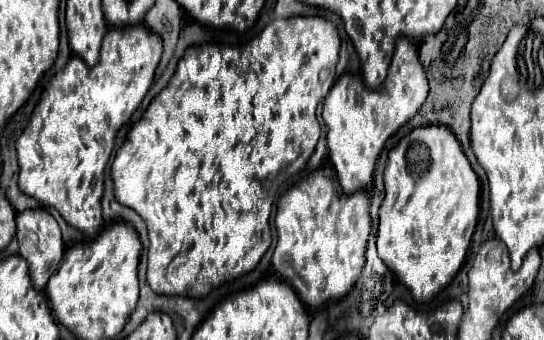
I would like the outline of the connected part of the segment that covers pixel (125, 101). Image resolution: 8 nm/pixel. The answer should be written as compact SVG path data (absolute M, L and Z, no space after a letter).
M143 24L109 28L99 62L87 68L81 58L73 56L63 72L53 76L17 140L21 192L55 208L67 224L89 236L97 236L103 224L103 172L115 134L143 102L153 82L161 48L161 36Z

